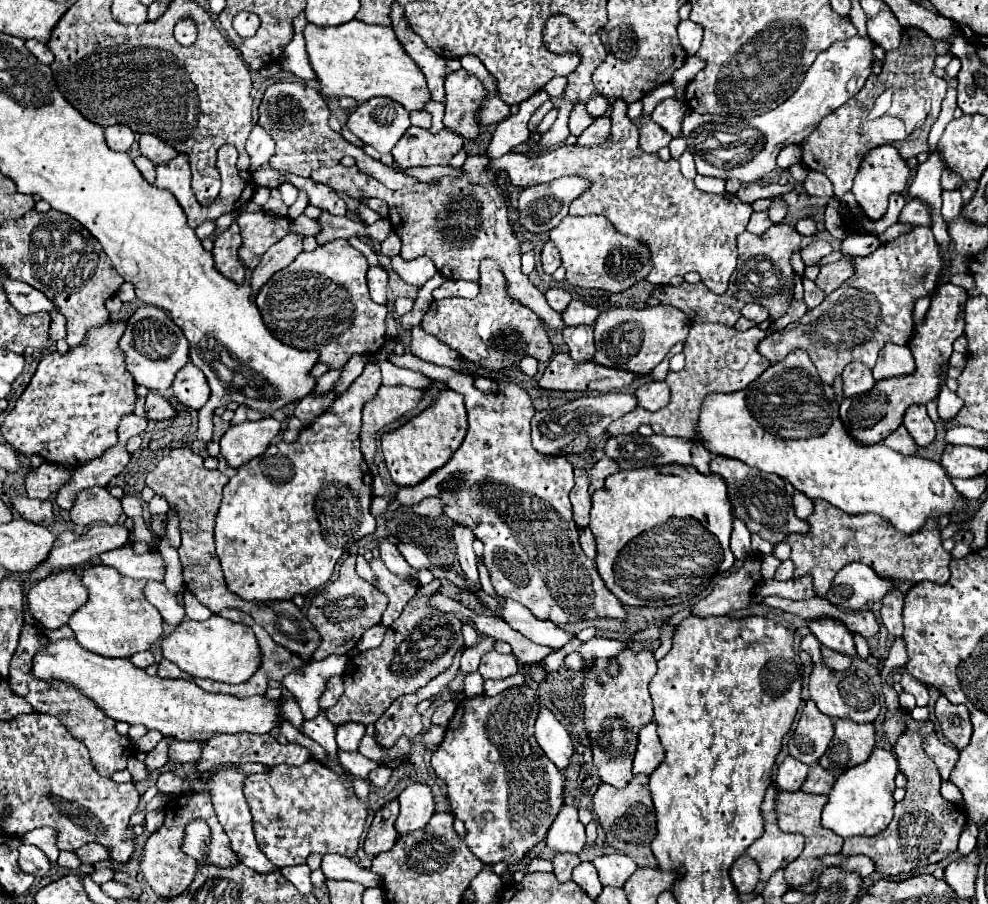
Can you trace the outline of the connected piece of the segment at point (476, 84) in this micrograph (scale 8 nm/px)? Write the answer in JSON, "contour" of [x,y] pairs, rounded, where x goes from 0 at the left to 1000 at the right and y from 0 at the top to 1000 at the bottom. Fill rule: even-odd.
{"contour":[[[466,76],[451,83],[449,98],[451,98],[448,132],[450,140],[472,154],[482,154],[486,147],[486,140],[482,136],[482,121],[486,118],[492,105],[488,92],[480,83]]]}

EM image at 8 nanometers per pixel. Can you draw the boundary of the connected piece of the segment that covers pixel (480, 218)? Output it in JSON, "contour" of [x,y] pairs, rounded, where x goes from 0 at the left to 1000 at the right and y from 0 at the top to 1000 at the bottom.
{"contour":[[[474,171],[466,189],[466,196],[453,194],[441,202],[421,202],[413,209],[403,211],[397,211],[379,196],[364,191],[360,183],[338,183],[332,187],[320,187],[316,191],[316,198],[334,205],[338,211],[348,211],[358,220],[389,220],[395,231],[393,242],[397,247],[397,256],[407,264],[405,284],[415,289],[431,282],[439,289],[443,302],[447,302],[451,309],[484,311],[486,289],[500,287],[512,306],[514,326],[520,333],[526,333],[530,340],[538,342],[553,362],[569,366],[573,362],[569,348],[555,337],[551,324],[547,324],[526,300],[526,267],[520,262],[518,251],[514,249],[514,231],[508,218],[508,209],[502,200],[502,191],[494,187],[494,174]]]}

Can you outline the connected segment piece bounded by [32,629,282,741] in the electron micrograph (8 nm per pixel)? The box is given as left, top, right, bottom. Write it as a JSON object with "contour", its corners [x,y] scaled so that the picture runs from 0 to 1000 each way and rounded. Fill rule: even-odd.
{"contour":[[[40,696],[38,702],[45,713],[32,729],[32,747],[49,758],[59,753],[75,760],[117,798],[128,798],[132,802],[140,800],[148,806],[158,806],[164,813],[174,813],[180,820],[209,820],[221,811],[245,809],[267,813],[285,798],[283,775],[271,775],[263,769],[241,773],[237,769],[209,767],[194,753],[152,749],[146,740],[136,738],[130,729],[111,729],[87,720],[75,705],[51,707]]]}

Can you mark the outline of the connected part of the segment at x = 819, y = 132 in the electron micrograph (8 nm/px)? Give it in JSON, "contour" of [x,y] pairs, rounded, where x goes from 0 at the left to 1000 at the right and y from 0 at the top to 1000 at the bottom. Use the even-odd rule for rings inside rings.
{"contour":[[[915,30],[911,52],[905,56],[899,56],[895,63],[893,81],[891,83],[883,81],[883,85],[879,85],[879,90],[874,92],[874,98],[870,98],[868,105],[864,105],[858,114],[854,114],[850,121],[846,121],[838,129],[834,129],[830,138],[824,143],[824,147],[812,156],[814,183],[818,187],[834,191],[842,200],[844,216],[848,220],[852,220],[852,216],[860,211],[870,176],[885,163],[903,156],[903,160],[909,165],[909,169],[915,176],[927,174],[933,167],[941,169],[939,147],[945,134],[949,132],[951,114],[960,96],[957,87],[945,83],[945,65],[953,59],[962,59],[960,45],[947,45],[939,41],[939,37],[935,37],[933,32]],[[913,96],[927,96],[937,105],[937,132],[931,134],[923,147],[915,145],[913,132],[899,127],[899,121],[903,118],[905,101]]]}

